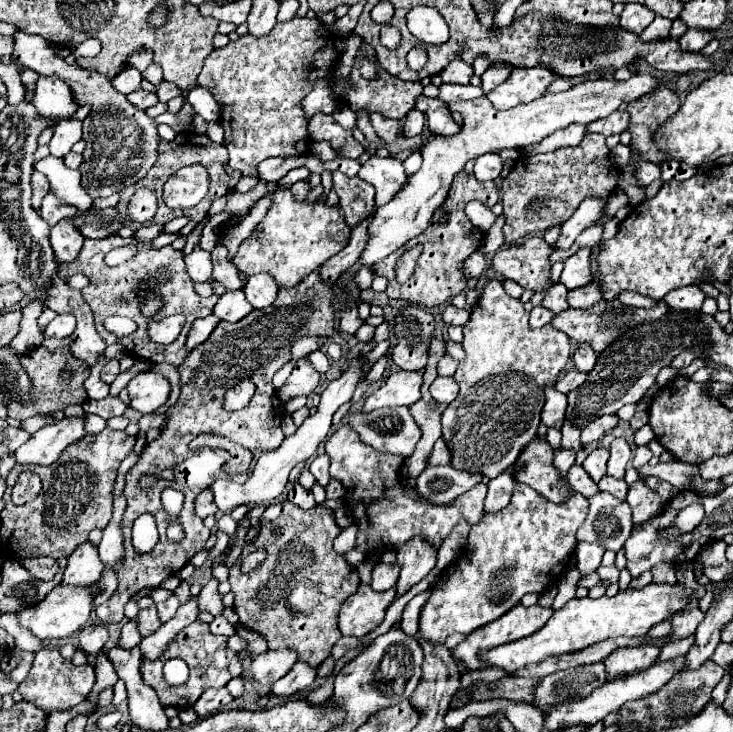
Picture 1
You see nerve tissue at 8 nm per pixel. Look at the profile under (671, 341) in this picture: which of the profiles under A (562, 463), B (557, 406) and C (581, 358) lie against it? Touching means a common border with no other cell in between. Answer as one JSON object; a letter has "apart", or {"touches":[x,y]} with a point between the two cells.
{"A":{"touches":[567,449]},"B":{"touches":[565,412]},"C":{"touches":[594,364]}}

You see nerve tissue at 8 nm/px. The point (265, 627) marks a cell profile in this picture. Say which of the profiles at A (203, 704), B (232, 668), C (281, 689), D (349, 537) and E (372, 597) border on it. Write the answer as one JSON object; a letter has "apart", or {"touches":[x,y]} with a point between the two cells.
{"A":"apart","B":"apart","C":{"touches":[307,663]},"D":{"touches":[333,545]},"E":{"touches":[341,607]}}

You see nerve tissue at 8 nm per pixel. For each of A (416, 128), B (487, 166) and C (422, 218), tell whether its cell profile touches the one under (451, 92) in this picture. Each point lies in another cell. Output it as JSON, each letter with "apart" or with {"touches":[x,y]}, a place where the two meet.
{"A":"apart","B":"apart","C":{"touches":[464,100]}}

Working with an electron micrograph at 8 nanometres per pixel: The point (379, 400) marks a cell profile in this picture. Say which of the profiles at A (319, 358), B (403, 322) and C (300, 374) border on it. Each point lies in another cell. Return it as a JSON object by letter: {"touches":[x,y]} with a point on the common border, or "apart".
{"A":"apart","B":{"touches":[411,370]},"C":"apart"}

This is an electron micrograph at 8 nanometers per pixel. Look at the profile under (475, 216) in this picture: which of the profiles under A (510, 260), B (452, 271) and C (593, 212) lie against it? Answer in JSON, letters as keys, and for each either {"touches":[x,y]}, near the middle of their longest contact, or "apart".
{"A":"apart","B":{"touches":[468,217]},"C":"apart"}

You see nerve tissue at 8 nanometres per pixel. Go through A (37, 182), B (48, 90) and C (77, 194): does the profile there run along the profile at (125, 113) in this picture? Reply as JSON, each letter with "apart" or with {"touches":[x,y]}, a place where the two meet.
{"A":"apart","B":{"touches":[67,86]},"C":{"touches":[83,187]}}

